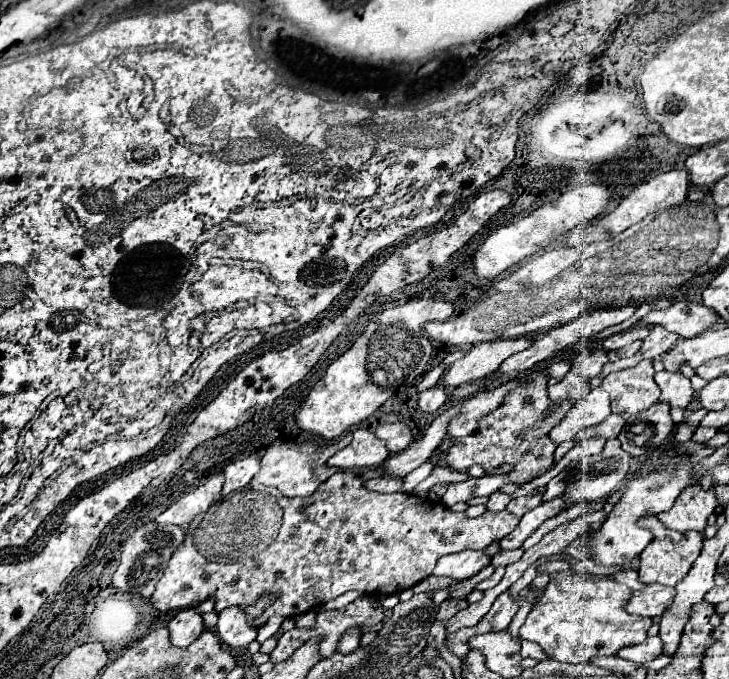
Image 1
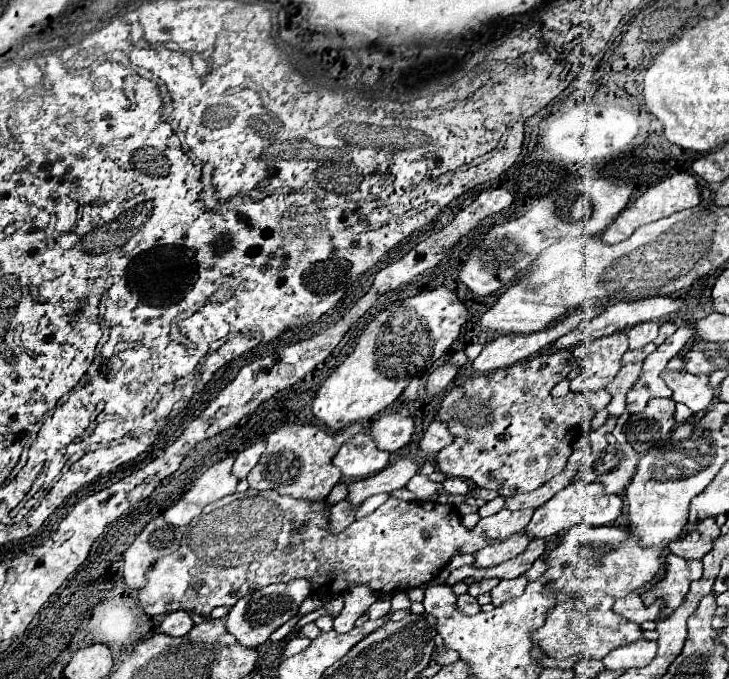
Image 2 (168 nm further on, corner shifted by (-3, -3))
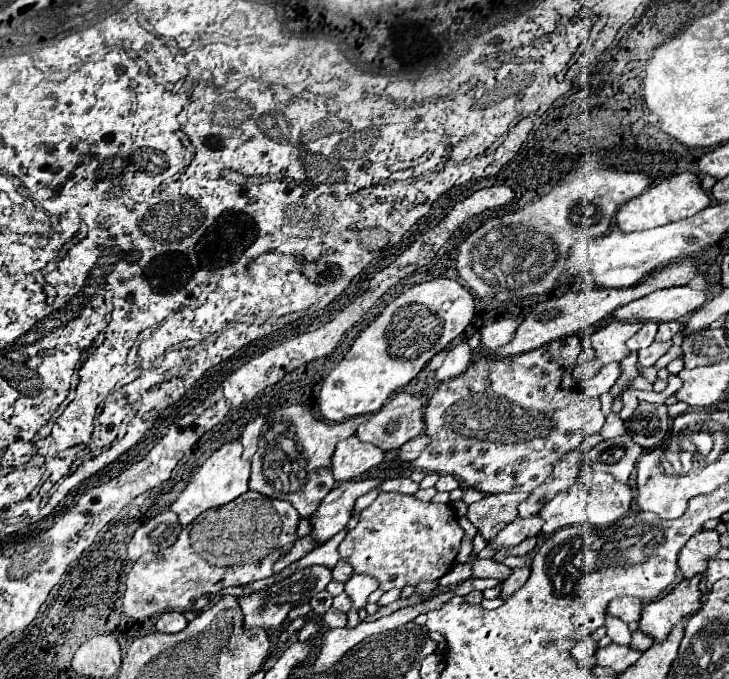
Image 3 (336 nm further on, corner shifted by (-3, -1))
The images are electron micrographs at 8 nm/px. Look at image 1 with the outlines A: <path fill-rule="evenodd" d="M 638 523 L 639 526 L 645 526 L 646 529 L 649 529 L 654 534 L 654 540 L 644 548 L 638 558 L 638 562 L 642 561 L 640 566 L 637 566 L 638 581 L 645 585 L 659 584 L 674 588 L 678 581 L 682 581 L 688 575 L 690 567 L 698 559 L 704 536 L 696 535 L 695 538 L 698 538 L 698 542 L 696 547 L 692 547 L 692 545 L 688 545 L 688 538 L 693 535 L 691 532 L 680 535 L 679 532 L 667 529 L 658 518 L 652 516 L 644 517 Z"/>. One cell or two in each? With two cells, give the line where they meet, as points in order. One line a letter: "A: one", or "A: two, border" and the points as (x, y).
A: one

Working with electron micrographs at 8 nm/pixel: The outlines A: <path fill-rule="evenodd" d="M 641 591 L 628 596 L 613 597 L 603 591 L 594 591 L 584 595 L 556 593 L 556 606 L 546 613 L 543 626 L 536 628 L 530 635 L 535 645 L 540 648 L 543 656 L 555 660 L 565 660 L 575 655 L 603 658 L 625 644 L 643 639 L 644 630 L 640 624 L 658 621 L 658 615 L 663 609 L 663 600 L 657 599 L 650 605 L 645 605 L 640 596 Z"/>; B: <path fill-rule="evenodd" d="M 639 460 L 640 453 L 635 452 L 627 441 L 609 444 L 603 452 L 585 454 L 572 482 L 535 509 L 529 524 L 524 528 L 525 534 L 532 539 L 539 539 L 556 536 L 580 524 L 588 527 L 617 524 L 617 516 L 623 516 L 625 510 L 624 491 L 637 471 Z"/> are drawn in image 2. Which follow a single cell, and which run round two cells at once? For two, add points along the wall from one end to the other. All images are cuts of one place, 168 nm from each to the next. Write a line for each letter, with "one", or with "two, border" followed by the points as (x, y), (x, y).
A: two, border (616, 597), (612, 608), (618, 614), (639, 625)
B: two, border (573, 480), (598, 482), (605, 492), (617, 493), (622, 496)

